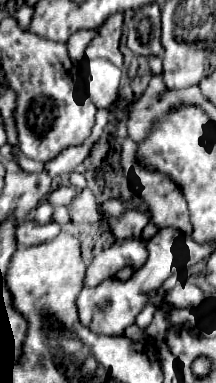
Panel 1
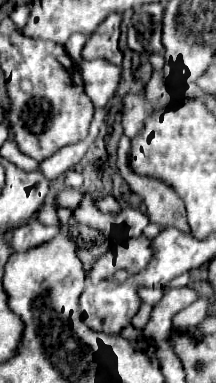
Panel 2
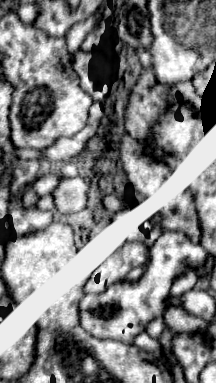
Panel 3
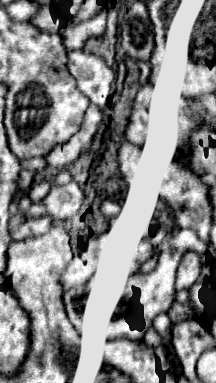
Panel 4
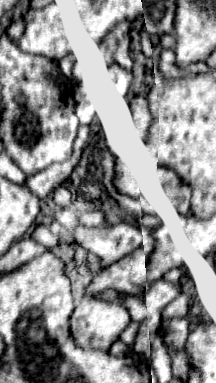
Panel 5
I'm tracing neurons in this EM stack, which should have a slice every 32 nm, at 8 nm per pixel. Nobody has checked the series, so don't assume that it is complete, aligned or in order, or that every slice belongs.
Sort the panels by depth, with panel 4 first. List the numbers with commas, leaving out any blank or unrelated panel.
4, 3, 1, 2, 5

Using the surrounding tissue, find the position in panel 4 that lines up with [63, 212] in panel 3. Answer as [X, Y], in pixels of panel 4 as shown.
[58, 220]

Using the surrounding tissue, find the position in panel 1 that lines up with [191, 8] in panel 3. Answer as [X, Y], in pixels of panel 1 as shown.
[199, 16]

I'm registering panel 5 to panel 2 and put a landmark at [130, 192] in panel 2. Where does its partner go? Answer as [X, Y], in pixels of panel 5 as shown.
[123, 208]

